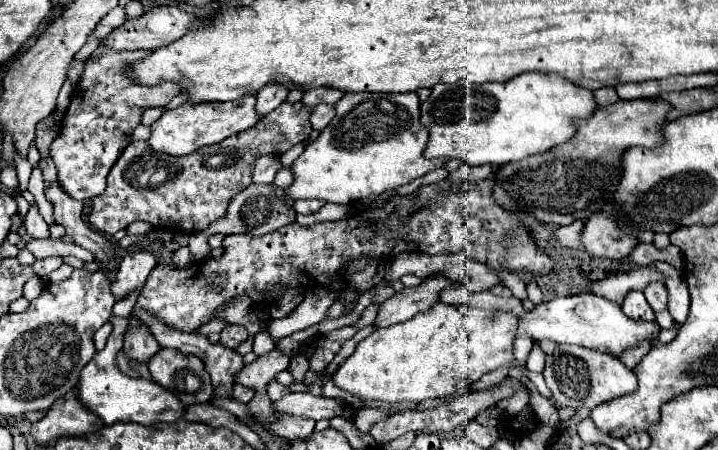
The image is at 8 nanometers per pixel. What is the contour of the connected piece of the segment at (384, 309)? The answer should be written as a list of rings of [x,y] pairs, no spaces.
[[[439,275],[439,277],[425,279],[419,287],[409,287],[403,293],[395,293],[391,299],[379,305],[379,313],[373,325],[381,329],[415,317],[415,313],[421,313],[423,309],[435,305],[439,301],[439,291],[449,285],[457,285],[457,283]]]

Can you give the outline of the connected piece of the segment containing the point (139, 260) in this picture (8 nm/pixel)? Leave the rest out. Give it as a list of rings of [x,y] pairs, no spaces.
[[[127,249],[123,261],[119,265],[119,273],[115,283],[111,285],[111,293],[117,299],[127,297],[133,289],[145,285],[151,269],[157,265],[153,253],[143,249]]]

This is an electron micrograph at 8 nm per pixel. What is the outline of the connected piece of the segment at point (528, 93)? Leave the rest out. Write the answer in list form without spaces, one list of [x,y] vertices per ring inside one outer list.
[[[521,73],[503,83],[439,83],[421,105],[421,123],[429,127],[425,157],[461,159],[469,165],[505,165],[543,153],[573,137],[575,119],[589,119],[597,109],[591,89],[581,89],[557,75]]]

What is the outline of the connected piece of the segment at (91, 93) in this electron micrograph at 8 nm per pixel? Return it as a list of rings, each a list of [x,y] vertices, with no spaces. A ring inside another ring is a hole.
[[[101,49],[101,57],[93,57],[93,61],[85,65],[85,73],[75,85],[69,109],[65,111],[65,125],[61,127],[67,131],[63,139],[59,135],[51,143],[51,157],[57,165],[57,179],[61,187],[77,201],[93,199],[105,191],[109,169],[115,165],[121,149],[129,145],[133,129],[141,123],[143,111],[163,107],[177,95],[177,85],[169,85],[169,81],[161,81],[161,85],[155,85],[153,89],[145,89],[145,85],[133,85],[133,81],[129,81],[125,69],[133,65],[133,61],[141,61],[145,53],[153,51],[137,49],[117,53],[117,49]],[[121,129],[127,129],[127,139]]]

